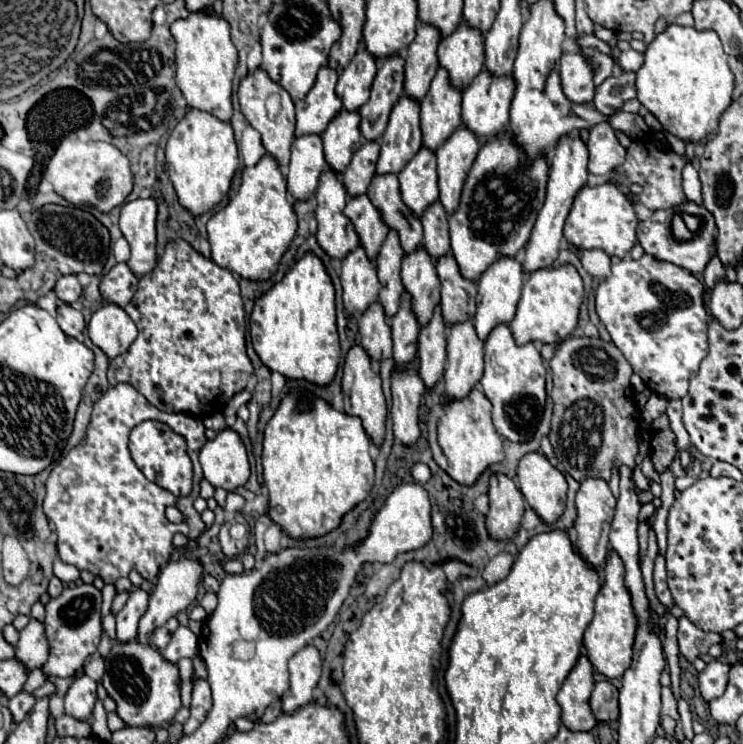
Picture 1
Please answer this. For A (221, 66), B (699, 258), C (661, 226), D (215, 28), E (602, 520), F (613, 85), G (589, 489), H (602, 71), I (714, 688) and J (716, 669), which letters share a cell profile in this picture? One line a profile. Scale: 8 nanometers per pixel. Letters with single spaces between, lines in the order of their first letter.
A D
B C
E G
F
H
I J

